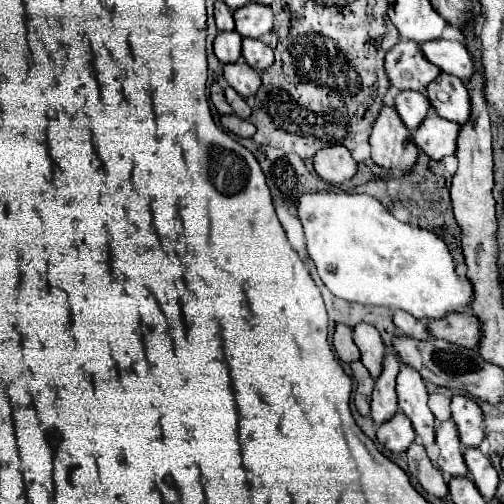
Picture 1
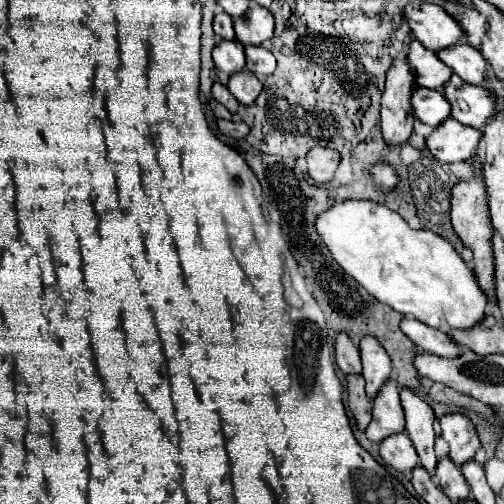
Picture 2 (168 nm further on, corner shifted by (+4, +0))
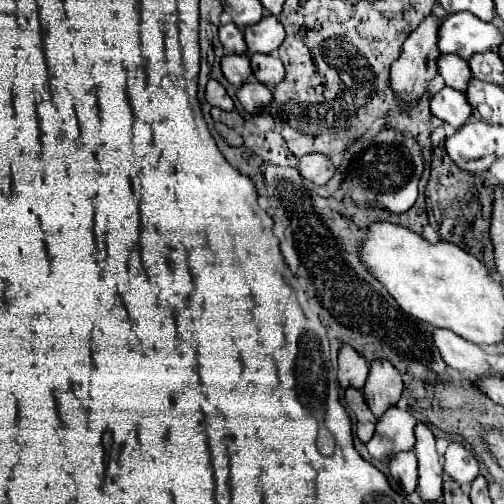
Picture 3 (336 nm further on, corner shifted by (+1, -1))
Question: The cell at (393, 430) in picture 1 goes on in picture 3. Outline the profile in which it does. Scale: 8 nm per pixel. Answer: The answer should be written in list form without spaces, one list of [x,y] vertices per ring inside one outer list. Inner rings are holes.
[[[401,451],[399,455],[395,455],[389,461],[389,471],[391,477],[395,481],[399,481],[399,485],[411,493],[417,487],[417,457],[413,451]]]

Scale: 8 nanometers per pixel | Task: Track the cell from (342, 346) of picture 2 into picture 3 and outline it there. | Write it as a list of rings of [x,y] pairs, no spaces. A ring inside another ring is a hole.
[[[343,345],[339,349],[339,373],[337,373],[341,387],[343,389],[347,389],[347,387],[361,389],[365,385],[367,373],[369,373],[367,361],[351,345]]]

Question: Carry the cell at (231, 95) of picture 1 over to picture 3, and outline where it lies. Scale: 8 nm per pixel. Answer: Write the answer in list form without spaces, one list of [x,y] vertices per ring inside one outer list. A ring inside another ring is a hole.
[[[209,81],[207,83],[207,101],[213,105],[213,107],[219,107],[223,111],[231,111],[235,105],[233,105],[233,99],[227,95],[225,87],[219,83],[219,81]]]

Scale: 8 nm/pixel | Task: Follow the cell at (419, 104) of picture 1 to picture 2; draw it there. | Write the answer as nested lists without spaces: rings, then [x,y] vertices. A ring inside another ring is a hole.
[[[418,88],[412,96],[412,108],[414,108],[414,114],[424,124],[430,124],[430,126],[438,126],[450,116],[450,102],[440,90]]]

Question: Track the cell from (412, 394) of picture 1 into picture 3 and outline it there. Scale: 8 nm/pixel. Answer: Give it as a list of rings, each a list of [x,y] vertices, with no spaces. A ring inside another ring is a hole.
[[[427,423],[415,425],[415,455],[419,459],[419,489],[423,501],[437,501],[443,489],[443,467],[435,449],[435,435]]]

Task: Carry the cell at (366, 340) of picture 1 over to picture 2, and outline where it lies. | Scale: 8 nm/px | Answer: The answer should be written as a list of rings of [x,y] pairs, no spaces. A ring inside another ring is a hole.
[[[376,338],[360,340],[360,356],[364,366],[362,376],[366,380],[366,394],[370,400],[374,400],[384,382],[388,382],[392,376],[392,360]]]

